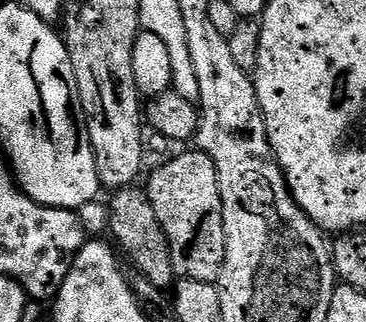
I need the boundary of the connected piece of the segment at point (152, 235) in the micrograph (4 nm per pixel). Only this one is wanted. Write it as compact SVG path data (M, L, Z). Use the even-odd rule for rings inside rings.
M129 187L115 190L111 197L112 202L108 205L108 225L112 228L113 237L111 240L115 242L125 258L128 256L132 260L136 267L135 272L139 276L150 279L154 287L165 291L171 290L177 275L172 265L170 243L166 239L166 231L162 231L162 223L158 223L158 215L154 215L154 207L150 203L147 192L140 187Z

